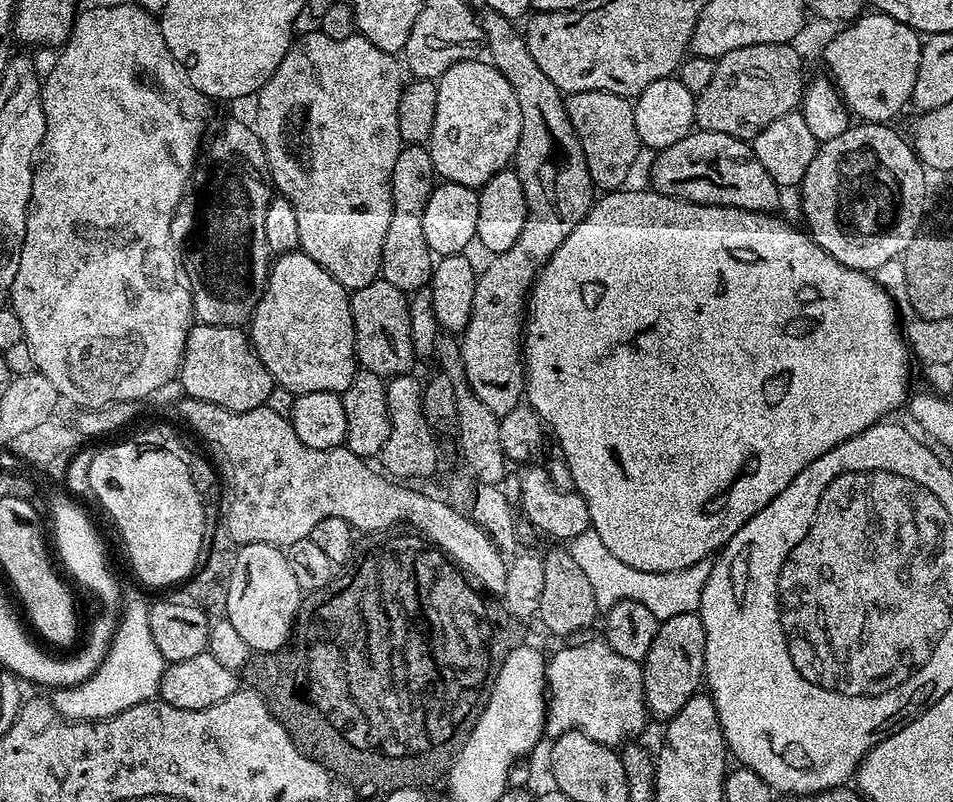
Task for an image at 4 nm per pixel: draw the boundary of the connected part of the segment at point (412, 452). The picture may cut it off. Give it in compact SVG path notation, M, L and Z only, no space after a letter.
M416 374L393 376L386 383L386 406L390 410L390 438L382 446L378 464L389 477L400 482L416 482L419 476L432 476L436 472L436 463L440 452L436 449L434 429L428 424L423 413L423 392L425 385Z

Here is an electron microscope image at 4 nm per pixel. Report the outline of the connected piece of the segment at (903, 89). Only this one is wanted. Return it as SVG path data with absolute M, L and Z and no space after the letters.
M875 10L865 11L841 28L844 29L824 48L824 64L828 67L827 75L831 83L844 101L844 107L860 122L870 124L892 122L904 107L906 109L909 107L912 98L920 61L921 33L915 32L909 24L898 22L898 18L890 18L885 12Z

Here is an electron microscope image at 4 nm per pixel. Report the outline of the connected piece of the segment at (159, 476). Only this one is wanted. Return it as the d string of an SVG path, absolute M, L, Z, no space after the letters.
M113 442L109 448L102 449L100 453L97 451L93 455L90 462L91 495L96 496L97 502L108 511L109 518L116 523L116 528L120 531L121 538L124 539L124 548L128 551L128 560L132 563L137 578L141 580L139 581L141 585L149 584L150 587L162 588L161 590L179 585L188 580L201 563L202 553L206 548L206 538L200 532L200 500L196 500L198 492L192 492L192 484L188 484L189 475L190 472L184 472L184 464L180 464L180 460L172 460L172 456L164 456L164 452L136 452L136 448L124 448L119 442Z

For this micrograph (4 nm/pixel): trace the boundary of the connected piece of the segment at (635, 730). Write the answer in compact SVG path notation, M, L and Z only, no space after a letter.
M603 639L588 640L585 644L572 644L569 648L560 648L546 664L546 732L549 737L555 738L567 732L581 732L586 738L594 738L594 742L602 742L608 748L619 749L625 742L631 741L644 728L644 723L650 720L650 713L644 700L644 669L639 663L630 658L622 658Z

